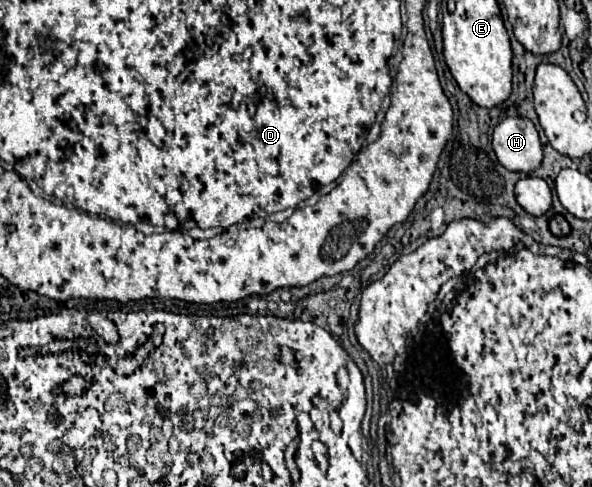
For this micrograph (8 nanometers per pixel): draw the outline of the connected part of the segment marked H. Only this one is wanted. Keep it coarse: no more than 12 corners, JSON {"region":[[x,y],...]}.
{"region":[[529,118],[495,126],[493,150],[513,172],[533,172],[543,146]]}

